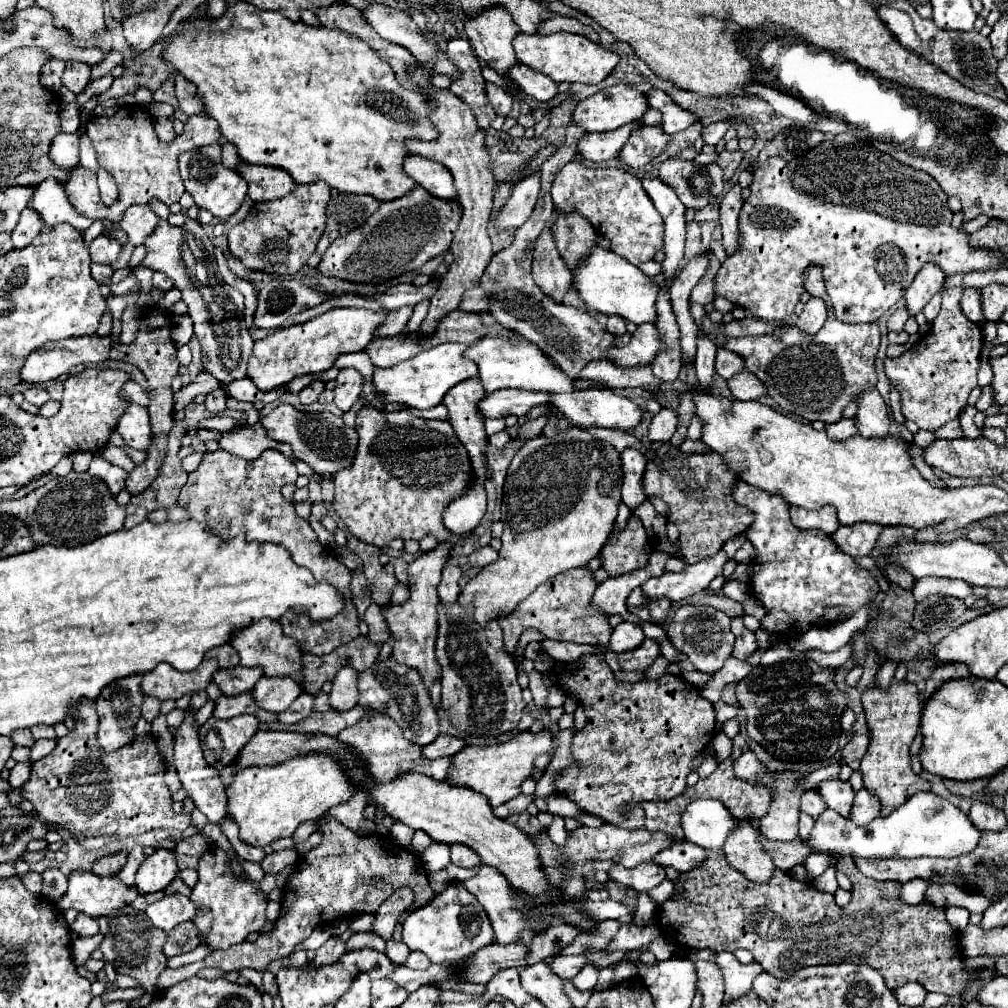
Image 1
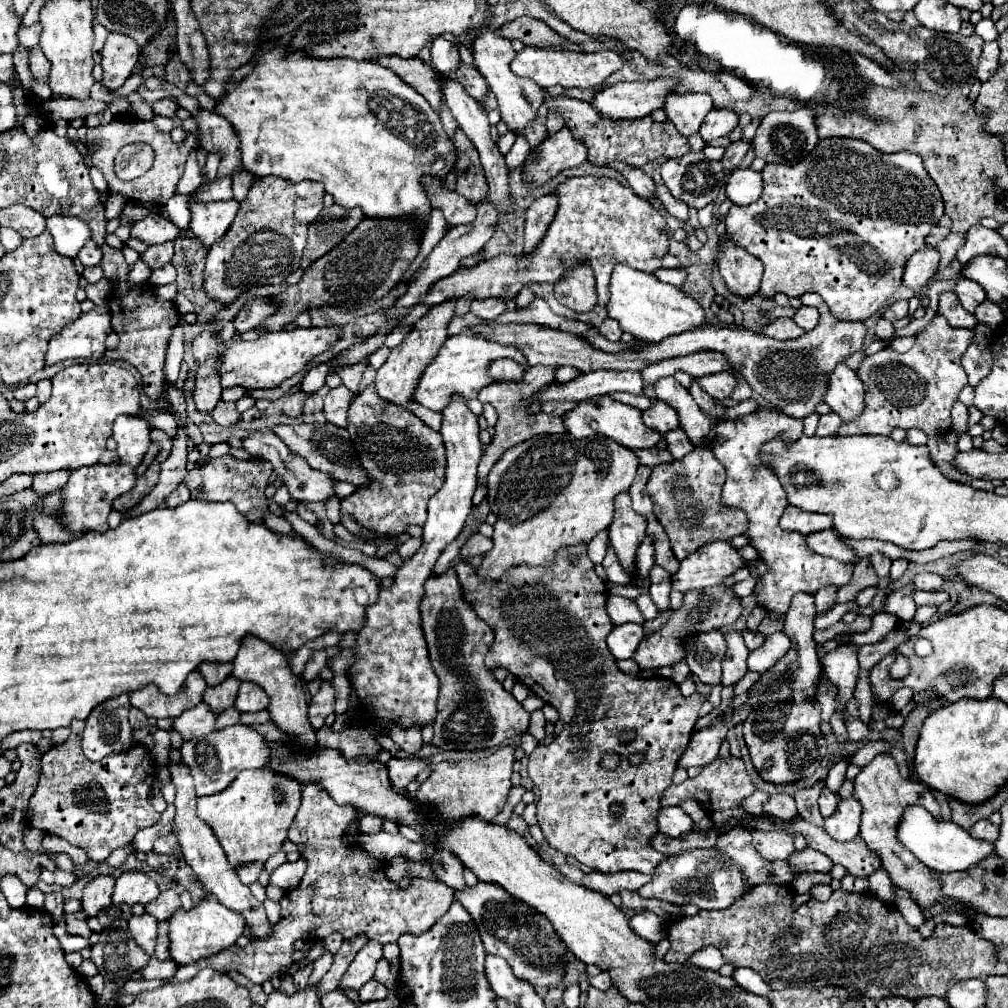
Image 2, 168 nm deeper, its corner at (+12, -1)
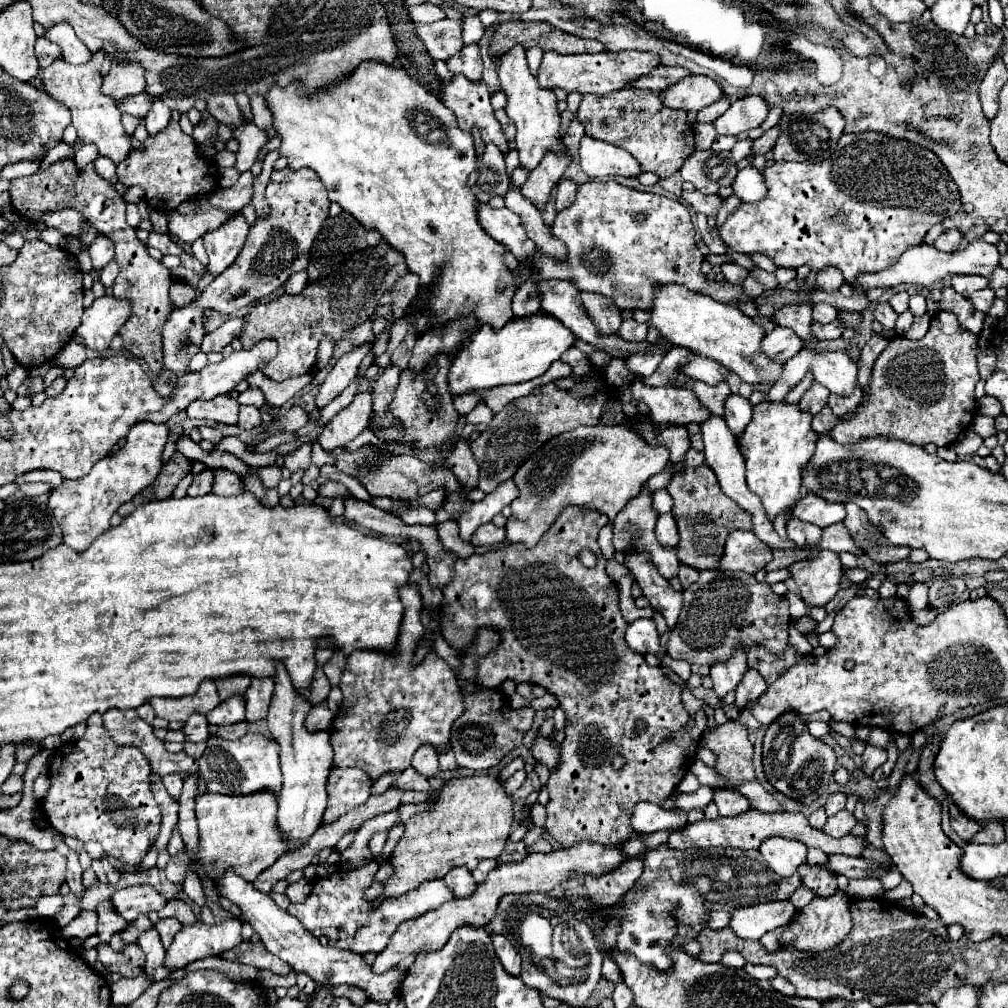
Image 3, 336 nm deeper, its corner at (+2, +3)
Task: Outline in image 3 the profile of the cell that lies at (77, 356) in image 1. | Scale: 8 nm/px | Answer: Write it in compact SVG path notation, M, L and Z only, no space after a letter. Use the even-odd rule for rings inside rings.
M101 296L93 302L91 308L83 312L83 322L75 334L83 336L87 348L107 350L111 338L129 320L129 314L131 306L125 302L125 298Z

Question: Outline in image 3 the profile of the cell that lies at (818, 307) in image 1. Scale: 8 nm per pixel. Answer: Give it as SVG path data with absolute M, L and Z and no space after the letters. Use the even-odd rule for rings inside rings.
M815 304L813 306L813 318L815 322L821 322L821 324L829 324L837 318L837 308L833 308L831 304Z

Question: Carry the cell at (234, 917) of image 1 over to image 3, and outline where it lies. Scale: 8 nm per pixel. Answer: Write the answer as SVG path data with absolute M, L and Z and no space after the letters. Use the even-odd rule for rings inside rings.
M225 920L215 926L193 924L183 926L183 930L175 936L173 944L167 950L165 966L169 972L185 968L189 962L221 956L223 952L241 944L241 920Z

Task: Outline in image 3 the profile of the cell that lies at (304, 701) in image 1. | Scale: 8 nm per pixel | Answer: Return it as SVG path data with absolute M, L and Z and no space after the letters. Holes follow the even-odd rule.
M239 722L239 724L231 724L231 726L221 726L215 734L211 736L219 736L225 740L237 740L247 732L247 722Z

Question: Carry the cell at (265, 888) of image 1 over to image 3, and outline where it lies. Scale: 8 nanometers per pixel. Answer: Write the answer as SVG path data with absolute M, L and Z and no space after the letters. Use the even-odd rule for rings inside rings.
M227 870L227 874L221 880L217 880L215 886L219 888L221 896L229 898L233 904L237 904L243 910L243 918L247 918L253 930L261 936L261 942L265 944L265 948L271 954L279 956L283 962L287 962L295 972L309 974L317 984L357 986L365 990L365 994L369 994L371 1002L377 1002L377 1004L389 1004L399 994L399 986L405 978L403 970L393 968L393 970L387 970L385 974L373 974L371 966L367 966L359 954L337 950L331 946L321 946L319 940L313 934L309 934L305 926L301 926L301 922L297 922L297 918L281 910L269 894L261 894L259 890L253 888L251 882L245 882L233 870Z

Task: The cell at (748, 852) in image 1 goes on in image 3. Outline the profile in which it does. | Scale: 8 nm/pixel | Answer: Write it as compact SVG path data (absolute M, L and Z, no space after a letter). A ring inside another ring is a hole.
M803 864L803 866L799 866L799 874L803 876L803 884L807 888L811 888L815 892L815 896L819 896L819 898L829 898L829 896L837 894L837 890L839 890L835 876L831 876L825 866Z

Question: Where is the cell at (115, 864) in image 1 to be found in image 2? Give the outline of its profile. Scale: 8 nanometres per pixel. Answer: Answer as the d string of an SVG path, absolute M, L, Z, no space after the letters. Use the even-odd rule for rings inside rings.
M99 874L87 880L83 898L81 898L81 904L87 916L95 916L99 910L111 906L113 886L115 886L115 878L109 874Z

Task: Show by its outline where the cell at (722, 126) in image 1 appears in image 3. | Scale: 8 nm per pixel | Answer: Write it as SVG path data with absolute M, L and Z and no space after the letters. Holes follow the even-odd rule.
M745 96L741 100L735 100L731 108L723 116L719 116L713 124L719 134L737 136L745 130L761 126L767 114L769 114L769 106L761 96Z

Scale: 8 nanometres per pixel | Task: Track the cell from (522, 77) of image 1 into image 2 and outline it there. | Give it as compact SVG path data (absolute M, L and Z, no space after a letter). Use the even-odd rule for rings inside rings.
M545 92L543 104L549 108L549 112L557 112L565 118L567 128L589 148L589 162L597 166L605 166L611 162L627 162L629 166L641 168L655 158L679 158L691 150L687 138L681 136L669 120L655 122L649 116L637 120L607 120L585 100L567 98L565 94L551 96L549 92Z

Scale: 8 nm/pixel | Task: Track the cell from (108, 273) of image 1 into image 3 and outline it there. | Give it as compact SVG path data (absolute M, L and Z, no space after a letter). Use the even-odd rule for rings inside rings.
M113 260L113 262L109 262L109 264L99 272L99 278L101 278L101 282L109 288L109 286L113 286L117 274L119 274L119 266L117 266L117 262Z

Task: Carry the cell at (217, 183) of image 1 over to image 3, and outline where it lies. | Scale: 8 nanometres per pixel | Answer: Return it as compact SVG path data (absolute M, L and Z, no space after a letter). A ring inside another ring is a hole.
M235 214L221 228L205 234L203 242L209 256L207 270L211 276L221 274L225 268L229 268L235 262L235 258L245 246L247 232L249 224L243 218L243 214Z

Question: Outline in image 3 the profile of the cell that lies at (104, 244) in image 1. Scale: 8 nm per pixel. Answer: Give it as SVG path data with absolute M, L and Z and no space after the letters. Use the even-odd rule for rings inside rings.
M99 234L89 246L89 254L91 254L93 268L101 270L105 264L109 264L113 260L113 242L109 242L109 238Z

